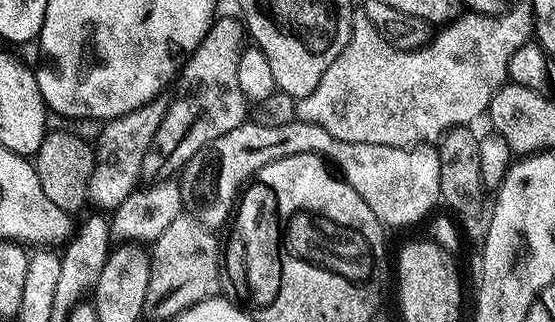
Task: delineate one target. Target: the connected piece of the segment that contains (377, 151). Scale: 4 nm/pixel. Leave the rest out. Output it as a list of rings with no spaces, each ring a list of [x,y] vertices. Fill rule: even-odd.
[[[246,120],[238,128],[226,132],[226,136],[218,136],[218,140],[206,144],[206,148],[198,151],[184,165],[182,177],[179,179],[180,189],[183,190],[187,205],[194,211],[196,217],[208,226],[219,228],[227,218],[229,221],[234,210],[234,203],[238,198],[238,192],[243,191],[246,183],[257,170],[266,168],[266,164],[270,164],[274,160],[282,160],[286,156],[294,156],[295,154],[319,154],[327,159],[338,171],[339,177],[349,182],[358,192],[358,196],[362,196],[362,200],[366,200],[370,212],[374,212],[376,219],[388,228],[391,226],[412,226],[415,222],[420,221],[423,223],[437,209],[435,206],[436,204],[438,206],[441,201],[439,149],[435,145],[406,147],[387,146],[386,144],[354,144],[330,136],[330,132],[326,132],[326,128],[322,128],[318,124],[299,120],[278,127],[264,127],[255,120]]]

